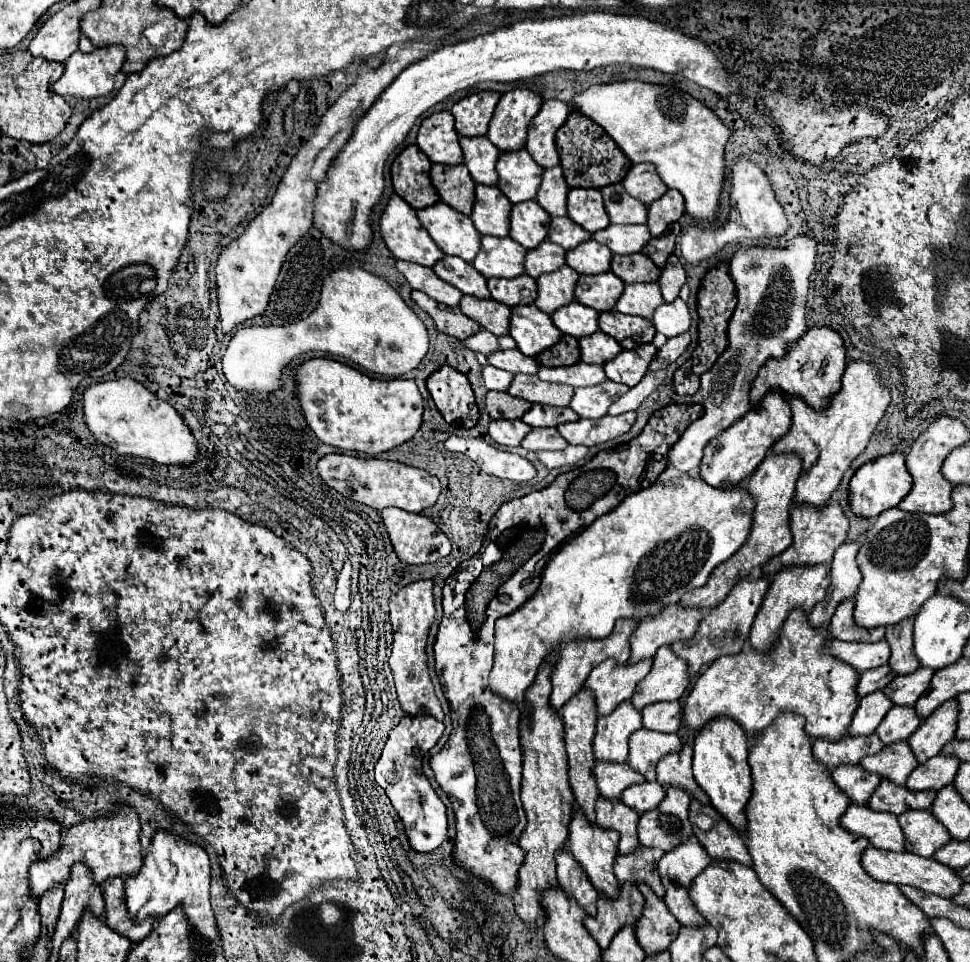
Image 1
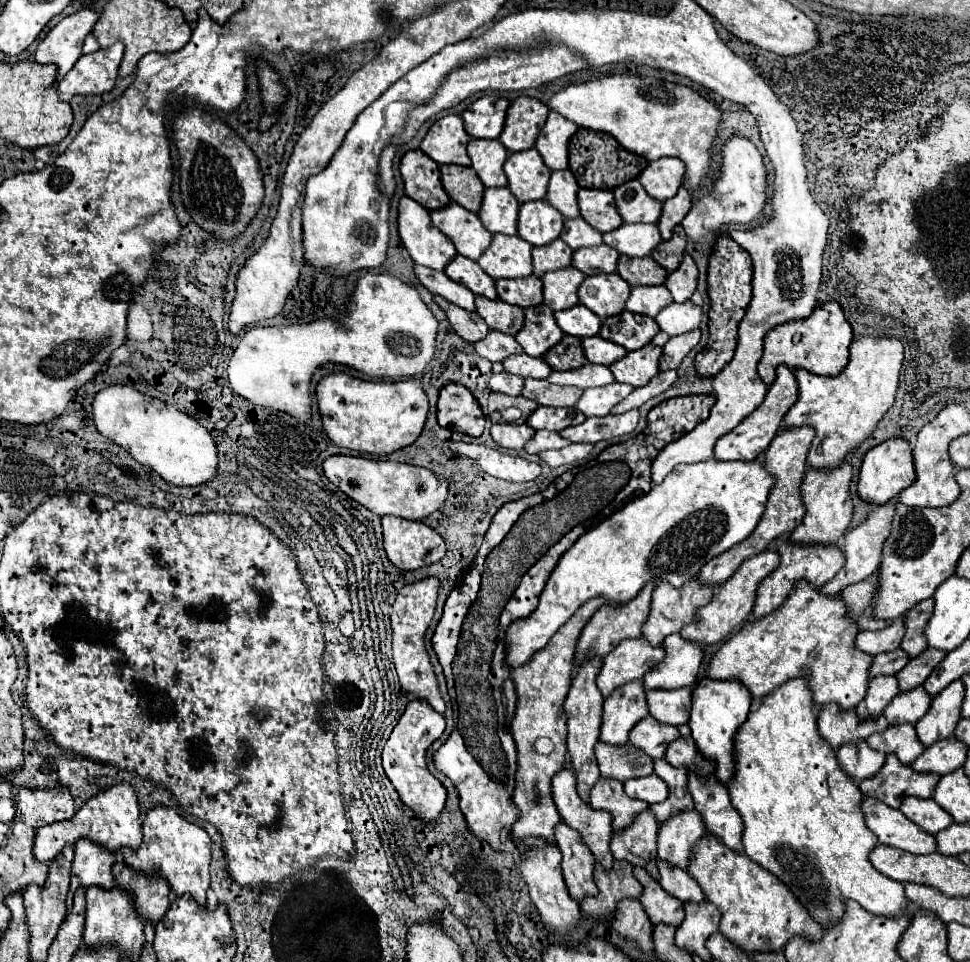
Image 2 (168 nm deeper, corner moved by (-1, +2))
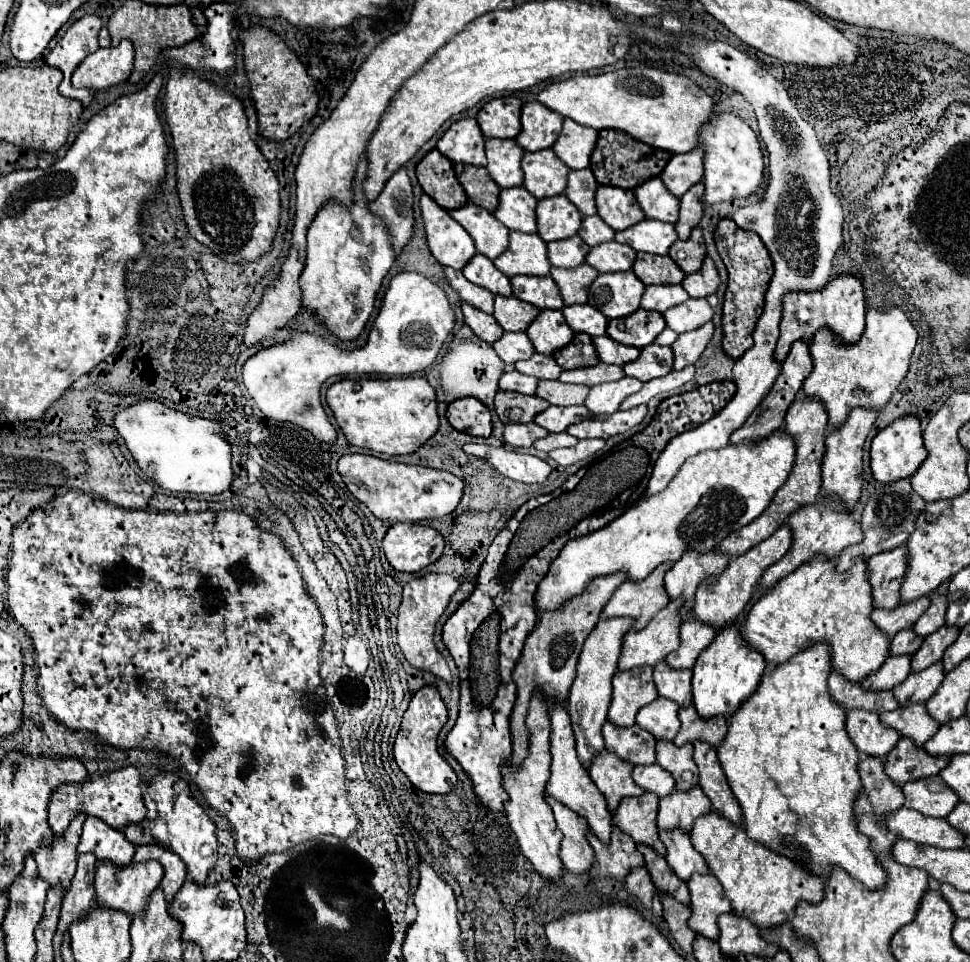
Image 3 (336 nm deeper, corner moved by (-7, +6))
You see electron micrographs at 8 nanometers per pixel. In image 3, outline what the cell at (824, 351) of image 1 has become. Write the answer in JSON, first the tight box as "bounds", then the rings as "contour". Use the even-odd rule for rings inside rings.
{"bounds":[775,274,865,362],"contour":[[[841,274],[833,280],[829,280],[821,290],[785,294],[781,336],[779,336],[779,342],[775,348],[775,358],[779,362],[783,362],[795,340],[811,340],[811,336],[821,326],[835,330],[849,344],[853,344],[861,338],[861,334],[865,330],[865,288],[857,276]]]}

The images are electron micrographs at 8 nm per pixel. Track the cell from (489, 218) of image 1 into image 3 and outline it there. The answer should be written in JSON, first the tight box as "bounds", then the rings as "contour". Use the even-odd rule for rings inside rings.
{"bounds":[493,186,537,232],"contour":[[[523,186],[507,188],[499,194],[499,206],[493,212],[499,222],[503,222],[509,230],[519,232],[535,232],[537,230],[537,198]]]}

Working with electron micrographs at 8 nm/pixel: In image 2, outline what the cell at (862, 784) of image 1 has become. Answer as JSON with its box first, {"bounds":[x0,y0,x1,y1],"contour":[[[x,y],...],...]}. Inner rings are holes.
{"bounds":[837,742,885,782],"contour":[[[861,742],[861,746],[845,746],[845,750],[837,750],[837,760],[841,770],[855,782],[873,778],[885,762],[885,754],[877,754],[875,750],[869,750],[867,742]]]}

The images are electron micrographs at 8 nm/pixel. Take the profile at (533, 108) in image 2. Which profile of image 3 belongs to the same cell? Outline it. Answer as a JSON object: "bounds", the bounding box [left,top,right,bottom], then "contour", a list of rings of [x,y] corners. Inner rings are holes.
{"bounds":[515,102,563,152],"contour":[[[529,102],[521,112],[521,132],[515,142],[527,152],[537,152],[543,148],[551,148],[563,126],[563,116],[545,108],[539,102]]]}

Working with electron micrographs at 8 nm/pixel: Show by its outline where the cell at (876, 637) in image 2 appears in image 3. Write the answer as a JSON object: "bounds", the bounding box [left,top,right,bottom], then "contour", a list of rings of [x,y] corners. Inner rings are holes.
{"bounds":[871,596,929,636],"contour":[[[923,596],[923,598],[917,598],[909,604],[899,604],[891,610],[885,610],[885,608],[875,608],[871,618],[875,622],[877,628],[881,628],[887,636],[895,636],[899,630],[903,628],[911,628],[913,622],[917,622],[917,618],[929,608],[929,596]]]}

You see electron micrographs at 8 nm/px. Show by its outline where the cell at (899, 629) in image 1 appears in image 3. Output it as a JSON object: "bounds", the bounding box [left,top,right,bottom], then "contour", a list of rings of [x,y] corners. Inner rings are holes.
{"bounds":[913,580,949,636],"contour":[[[949,580],[941,582],[939,588],[931,592],[931,606],[923,612],[923,616],[915,622],[913,630],[919,636],[929,636],[931,632],[939,630],[945,624],[945,612],[947,612],[947,588]]]}

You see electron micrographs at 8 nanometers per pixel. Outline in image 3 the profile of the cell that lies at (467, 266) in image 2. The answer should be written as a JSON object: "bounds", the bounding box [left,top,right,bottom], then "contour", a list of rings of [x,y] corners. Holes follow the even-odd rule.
{"bounds":[463,254,511,296],"contour":[[[475,254],[471,258],[471,262],[463,268],[463,274],[469,278],[469,282],[479,284],[481,288],[489,290],[491,294],[499,294],[499,296],[511,296],[511,282],[507,276],[503,276],[493,260],[489,260],[483,254]]]}

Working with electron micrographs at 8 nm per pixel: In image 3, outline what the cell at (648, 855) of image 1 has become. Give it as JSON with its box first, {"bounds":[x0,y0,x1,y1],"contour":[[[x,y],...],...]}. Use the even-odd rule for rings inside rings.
{"bounds":[613,792,665,856],"contour":[[[645,792],[637,798],[623,798],[613,816],[613,824],[629,834],[635,842],[649,844],[657,854],[665,856],[665,846],[659,840],[657,830],[657,802],[659,798],[653,792]]]}

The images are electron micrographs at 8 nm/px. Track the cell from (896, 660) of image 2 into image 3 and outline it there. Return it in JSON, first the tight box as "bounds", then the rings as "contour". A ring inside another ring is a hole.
{"bounds":[891,628,923,656],"contour":[[[913,628],[909,630],[899,630],[893,640],[891,640],[891,656],[897,656],[897,654],[913,654],[915,650],[919,650],[923,638],[917,636],[913,632]]]}

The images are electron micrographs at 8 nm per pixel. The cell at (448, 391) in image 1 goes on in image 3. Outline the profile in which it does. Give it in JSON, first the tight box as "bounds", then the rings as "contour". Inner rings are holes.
{"bounds":[447,398,491,438],"contour":[[[461,398],[459,402],[451,402],[447,408],[447,420],[455,430],[467,432],[471,436],[489,438],[491,434],[489,408],[477,398]]]}

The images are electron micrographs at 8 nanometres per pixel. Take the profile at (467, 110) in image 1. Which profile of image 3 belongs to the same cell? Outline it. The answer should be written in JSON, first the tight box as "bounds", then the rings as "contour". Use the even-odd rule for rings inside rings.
{"bounds":[477,96,523,138],"contour":[[[515,96],[493,98],[487,102],[477,114],[485,138],[515,138],[521,132],[521,106],[523,102]]]}

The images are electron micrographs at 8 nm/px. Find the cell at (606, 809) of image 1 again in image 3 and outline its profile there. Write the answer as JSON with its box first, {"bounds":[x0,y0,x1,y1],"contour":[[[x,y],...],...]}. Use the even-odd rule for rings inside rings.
{"bounds":[589,750,645,812],"contour":[[[601,750],[597,758],[591,760],[589,774],[599,788],[599,792],[607,800],[609,812],[615,812],[621,798],[625,796],[641,796],[645,790],[637,786],[631,778],[633,764],[621,760],[617,754],[611,754],[609,750]]]}

